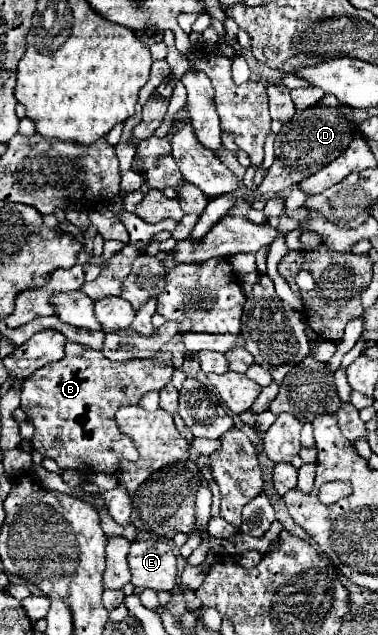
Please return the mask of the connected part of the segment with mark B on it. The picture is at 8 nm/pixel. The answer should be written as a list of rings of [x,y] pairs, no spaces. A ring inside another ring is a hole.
[[[66,343],[66,355],[62,361],[54,365],[46,365],[30,375],[22,389],[22,409],[26,411],[28,419],[34,423],[34,451],[42,457],[50,457],[62,469],[74,469],[82,473],[108,473],[116,475],[120,461],[138,461],[138,449],[130,437],[120,433],[116,425],[116,411],[122,405],[138,403],[138,399],[148,391],[158,391],[166,387],[172,379],[172,367],[152,363],[150,359],[128,359],[128,361],[110,361],[100,351],[80,345],[80,343]]]

